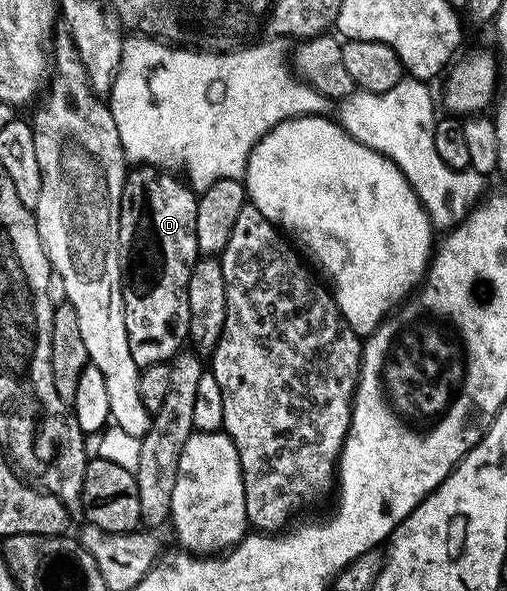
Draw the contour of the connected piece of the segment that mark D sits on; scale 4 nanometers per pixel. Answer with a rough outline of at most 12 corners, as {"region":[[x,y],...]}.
{"region":[[154,165],[123,183],[129,355],[170,362],[200,256],[196,190]]}

